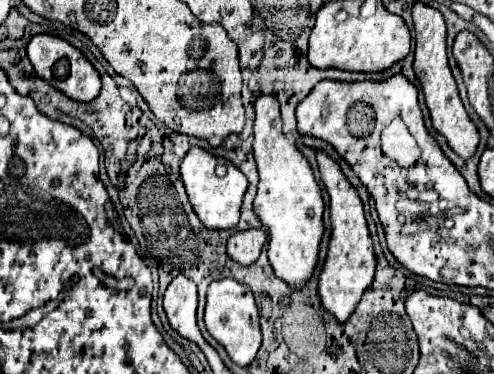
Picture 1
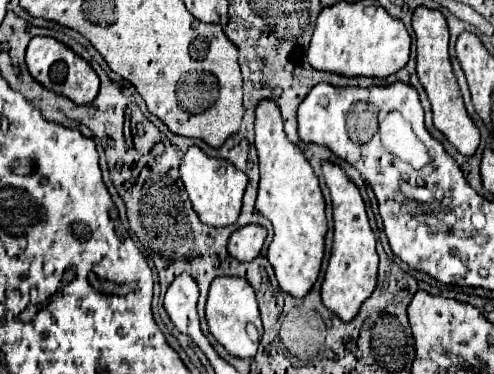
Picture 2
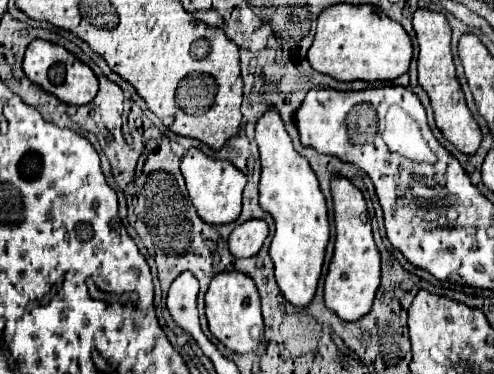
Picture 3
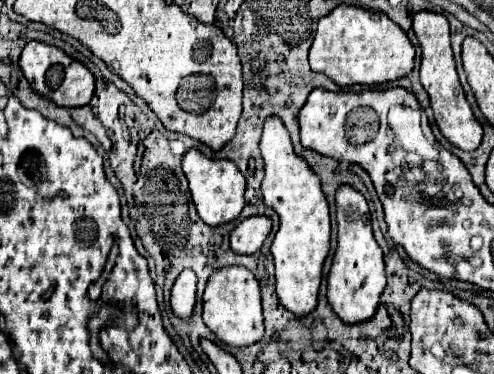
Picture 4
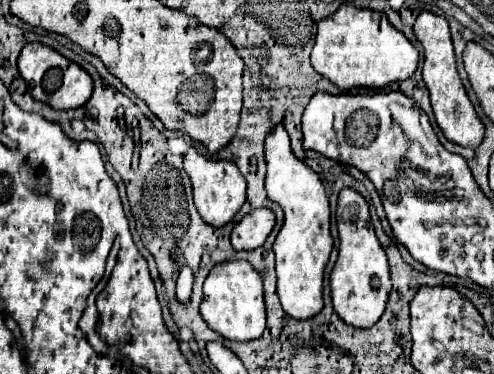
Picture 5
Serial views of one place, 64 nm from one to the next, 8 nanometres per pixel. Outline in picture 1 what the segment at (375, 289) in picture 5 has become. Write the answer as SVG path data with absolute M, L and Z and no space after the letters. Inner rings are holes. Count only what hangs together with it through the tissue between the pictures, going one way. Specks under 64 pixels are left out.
M316 150L316 160L318 160L322 184L326 186L330 194L330 224L332 224L328 254L326 254L324 268L318 278L318 296L320 296L322 306L338 322L346 322L350 314L354 312L356 304L360 302L364 290L372 284L376 256L374 256L374 246L372 246L370 232L366 226L364 208L362 208L356 188L346 180L340 166L324 150Z

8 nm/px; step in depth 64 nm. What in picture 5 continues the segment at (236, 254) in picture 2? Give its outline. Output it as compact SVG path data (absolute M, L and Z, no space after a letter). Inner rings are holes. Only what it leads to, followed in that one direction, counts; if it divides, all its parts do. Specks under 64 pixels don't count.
M260 208L256 212L246 214L232 230L232 246L234 250L256 250L260 248L268 234L272 232L276 218L270 210Z

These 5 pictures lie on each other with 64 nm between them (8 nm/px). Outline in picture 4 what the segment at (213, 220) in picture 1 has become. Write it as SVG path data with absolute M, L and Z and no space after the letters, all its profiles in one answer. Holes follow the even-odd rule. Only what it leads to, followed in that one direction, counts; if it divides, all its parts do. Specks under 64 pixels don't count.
M192 148L182 158L182 170L190 184L190 194L194 200L194 206L198 210L198 216L208 226L220 226L236 220L244 208L244 186L246 180L242 172L236 168L232 160L212 160L206 158L200 150Z

